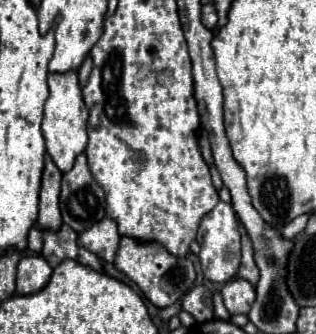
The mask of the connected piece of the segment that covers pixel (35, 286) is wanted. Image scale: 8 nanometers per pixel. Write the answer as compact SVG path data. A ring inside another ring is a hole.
M21 256L17 264L17 294L35 294L47 286L53 268L41 256Z

